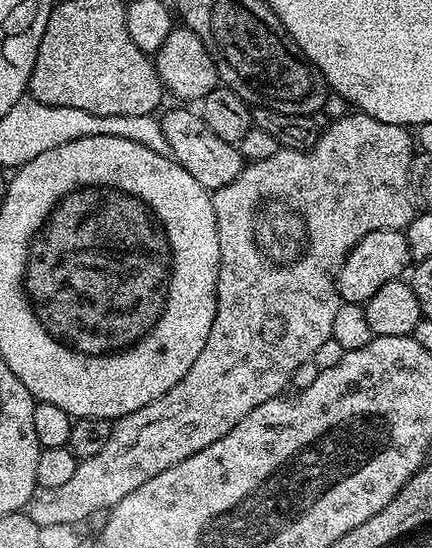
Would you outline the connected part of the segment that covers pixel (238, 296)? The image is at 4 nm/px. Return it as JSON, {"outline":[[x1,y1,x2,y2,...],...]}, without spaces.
{"outline":[[355,110,349,111,349,116,340,116,333,122,329,128,325,127,321,131,318,142,310,150,294,150,293,148,281,148,274,158,266,158,266,162,248,162,244,169,226,186,215,189,212,192,212,205,214,206,214,218,218,222,218,242,220,243,220,269,218,270,218,286,216,287,216,313,214,314,214,326,210,326,210,338,206,338,206,346,202,346,202,354,198,354,194,366,186,370,182,382,162,398,150,402,150,406,142,406,142,410,134,410,134,414,126,414,121,420,115,421,112,425,112,433,106,441,106,446,99,454,94,454,94,458,86,458,79,461,74,470,73,476,57,488,50,488,41,491,29,503,26,511,28,516,41,530,48,526,74,526,79,520,84,520,87,516,92,516,95,512,103,513,110,510,130,490,138,490,142,482,150,482,154,474,162,474,162,470,170,470,170,466,178,466,182,458,190,458,190,454,198,454,198,450,206,450,210,442,218,442,222,434,230,434,254,406,262,406,262,402,270,402,275,396,281,395,284,388,292,380,292,375,303,366,304,363,311,361,316,355,318,346,329,343,332,339,334,330,334,317,338,314,341,306,340,291,336,288,336,276,340,273,340,267,346,262,350,250,366,238,374,230,404,230,412,221,414,215,414,196,410,191,410,169,412,167,412,158,414,155,414,140,410,135,409,129,402,124,391,124,390,122,378,122,378,118,370,118,364,112]]}

